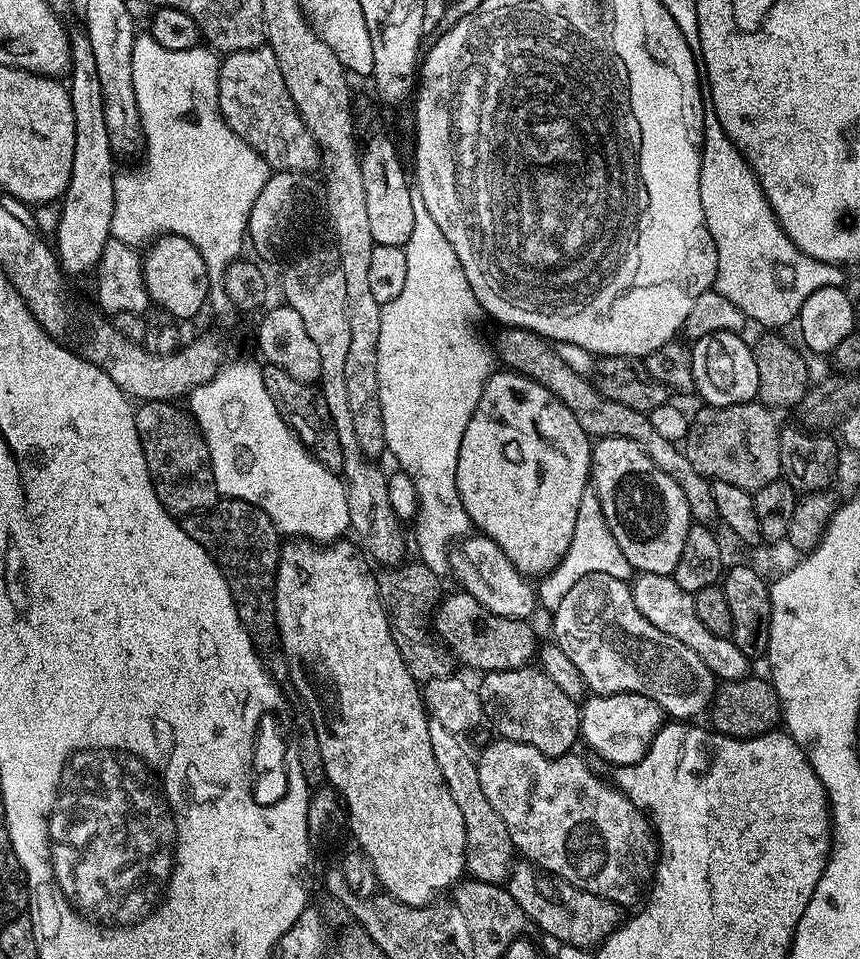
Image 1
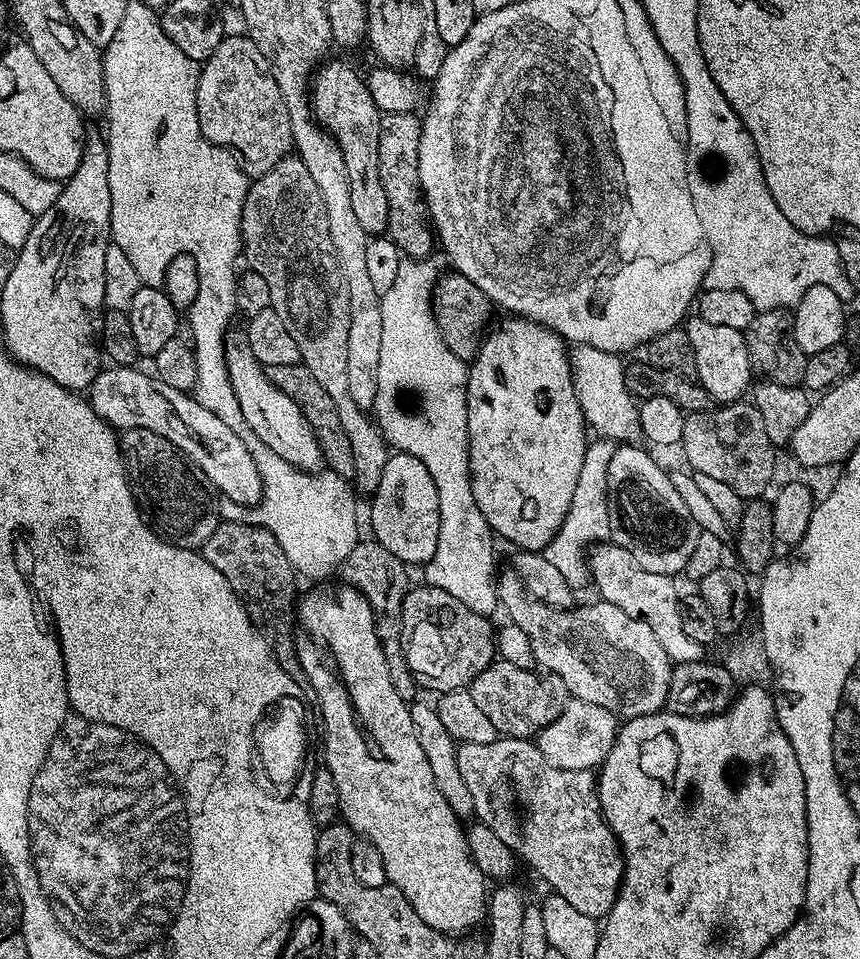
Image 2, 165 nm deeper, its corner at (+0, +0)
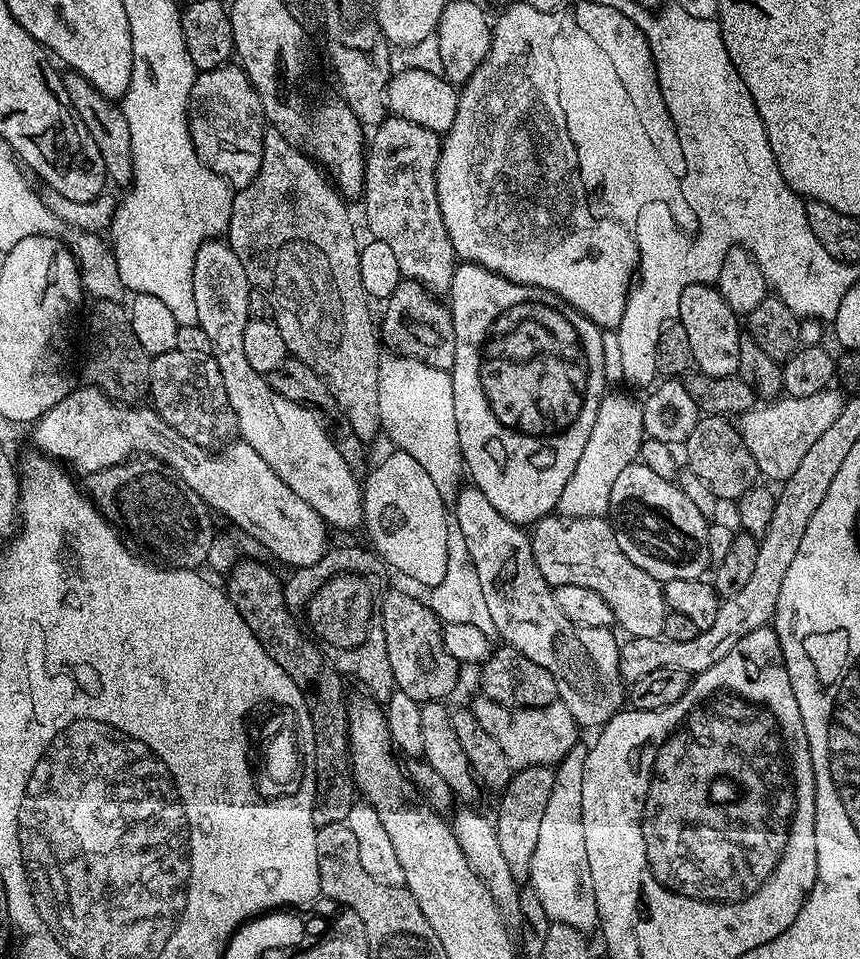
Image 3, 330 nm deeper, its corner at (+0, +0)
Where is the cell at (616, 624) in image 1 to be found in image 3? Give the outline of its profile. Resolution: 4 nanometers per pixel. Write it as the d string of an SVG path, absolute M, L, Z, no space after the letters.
M475 486L461 487L454 501L454 522L458 530L462 530L462 538L466 542L468 557L474 562L474 570L478 570L478 582L482 585L482 595L486 602L486 610L490 610L490 622L496 627L495 635L504 636L503 643L507 647L518 650L530 658L530 662L538 662L550 674L556 683L556 695L570 710L577 725L593 730L608 723L626 704L626 684L620 674L620 644L616 640L612 628L587 628L572 624L562 610L558 610L555 591L542 578L542 570L534 562L532 539L521 525L510 522L490 506L490 501L482 490Z

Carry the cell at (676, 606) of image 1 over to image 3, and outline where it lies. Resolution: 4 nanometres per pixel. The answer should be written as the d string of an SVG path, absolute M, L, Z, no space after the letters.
M553 514L531 525L532 553L542 578L550 586L586 586L606 598L613 621L628 631L629 637L654 638L664 634L664 586L646 570L634 566L616 541L611 523L605 517L570 518Z

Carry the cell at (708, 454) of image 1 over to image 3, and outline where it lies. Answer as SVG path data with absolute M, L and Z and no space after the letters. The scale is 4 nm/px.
M701 415L682 451L688 455L687 471L698 474L698 478L702 478L702 482L714 490L717 501L739 501L746 490L757 487L761 479L758 462L754 462L754 454L746 450L746 442L740 436L739 427L731 419Z

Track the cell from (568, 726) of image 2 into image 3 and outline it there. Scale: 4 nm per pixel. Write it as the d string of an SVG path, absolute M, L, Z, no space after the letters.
M477 698L470 704L474 718L478 718L478 726L502 746L502 754L512 763L513 769L529 768L547 764L555 766L566 758L570 749L578 743L578 725L576 719L566 710L559 698L550 706L541 708L514 708L502 706L493 700Z

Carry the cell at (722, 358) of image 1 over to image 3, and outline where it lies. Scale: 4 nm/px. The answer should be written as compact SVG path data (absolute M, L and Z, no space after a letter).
M691 284L682 290L682 298L678 302L678 323L686 330L690 337L690 350L694 350L696 368L705 372L710 378L726 378L740 372L738 366L738 350L742 335L742 324L738 321L738 313L726 306L726 298L722 298L720 291L711 284Z

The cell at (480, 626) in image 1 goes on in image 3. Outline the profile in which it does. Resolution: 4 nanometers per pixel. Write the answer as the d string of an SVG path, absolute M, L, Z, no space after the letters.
M385 591L380 602L382 626L386 634L386 654L390 658L390 670L399 691L421 702L440 702L456 688L456 679L462 672L442 642L442 622L427 603L415 600L408 592Z

